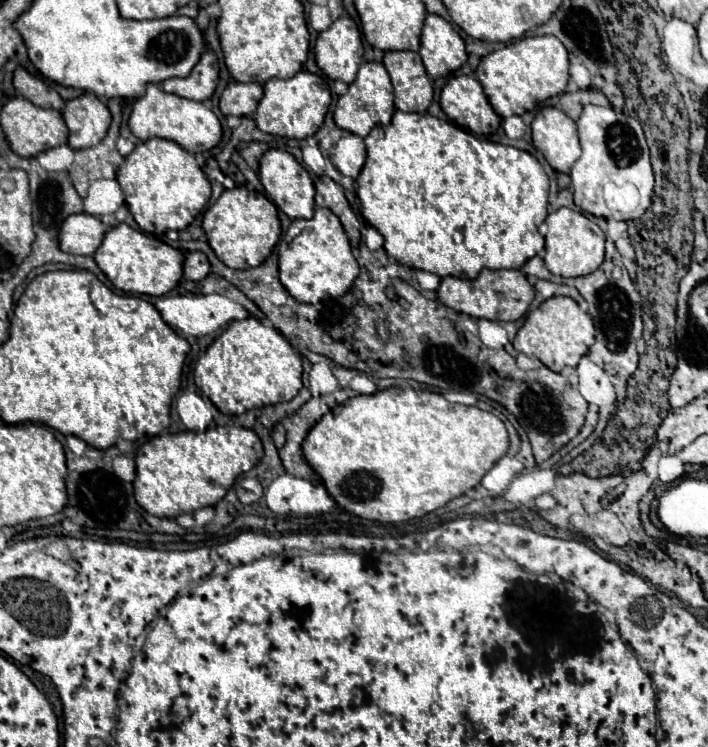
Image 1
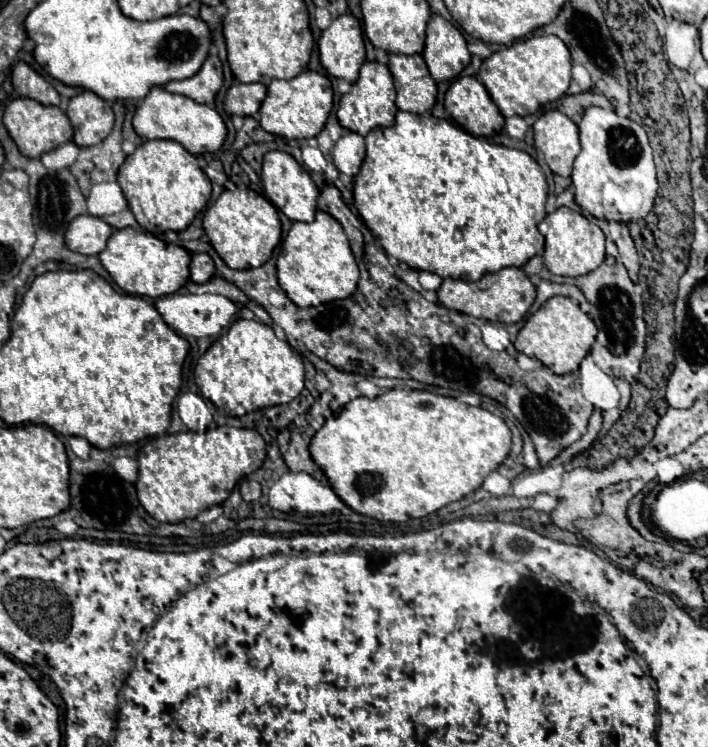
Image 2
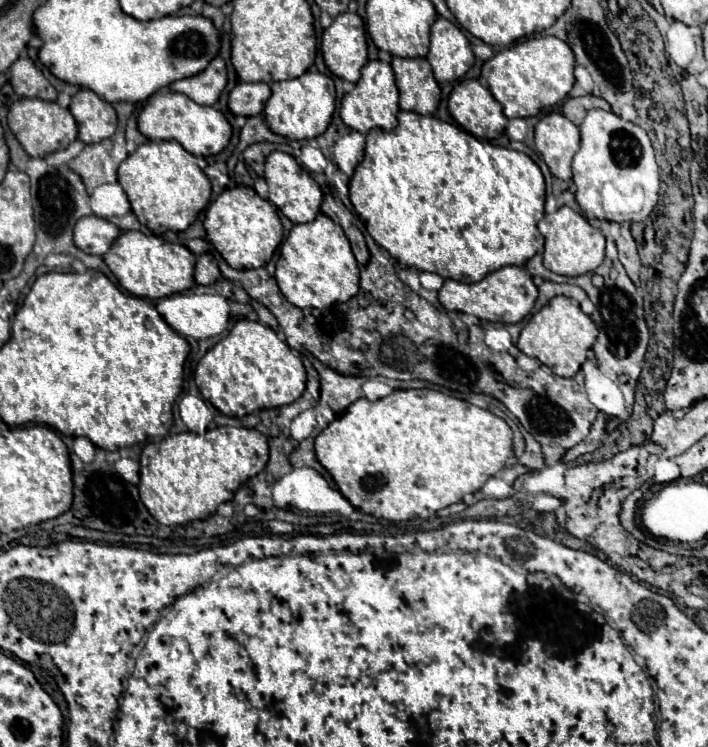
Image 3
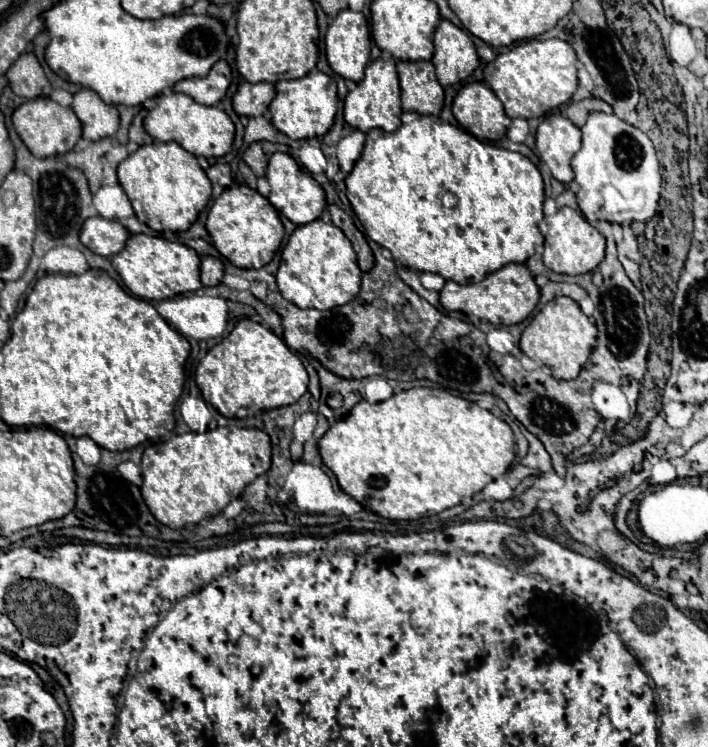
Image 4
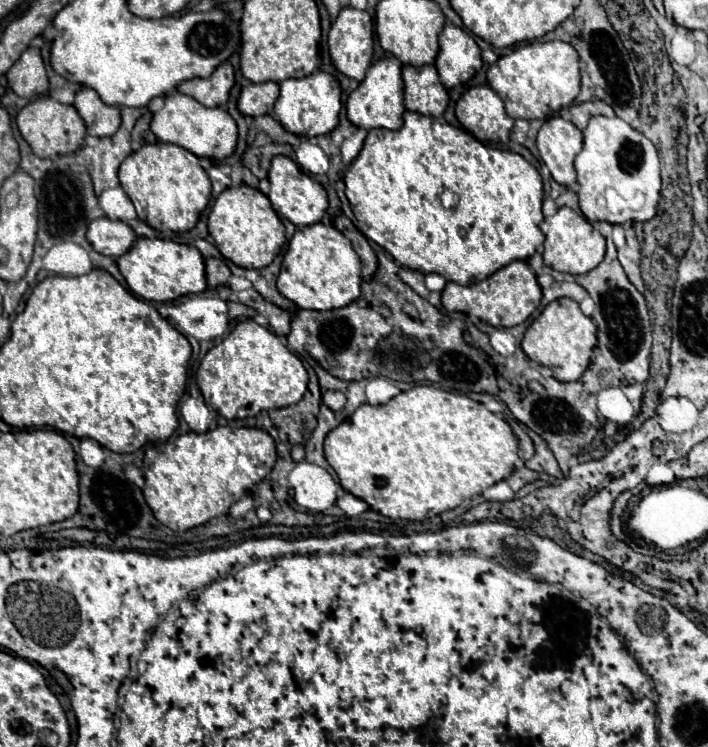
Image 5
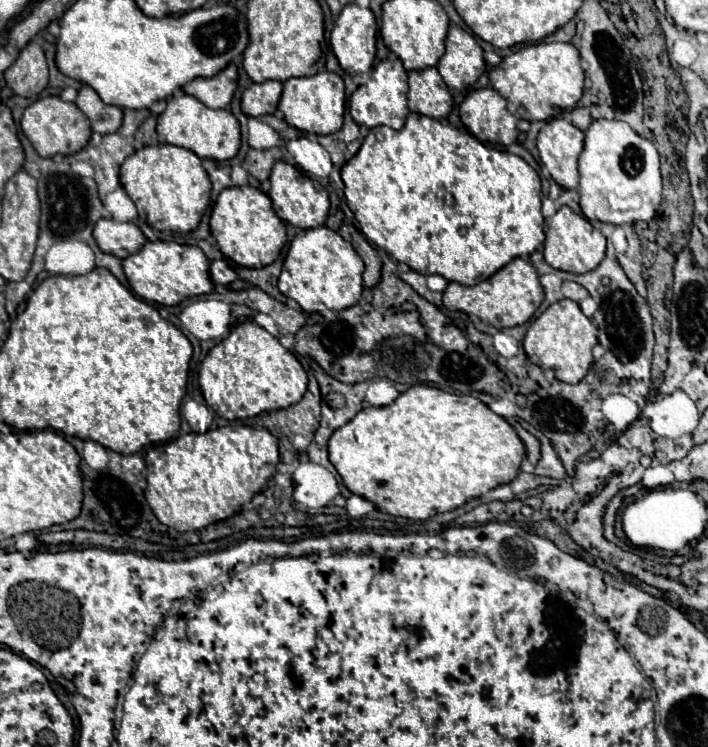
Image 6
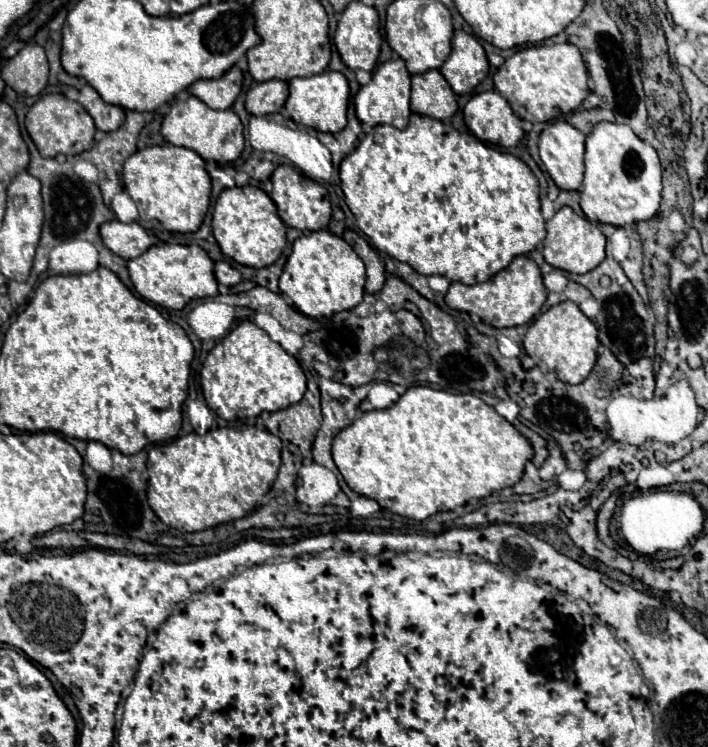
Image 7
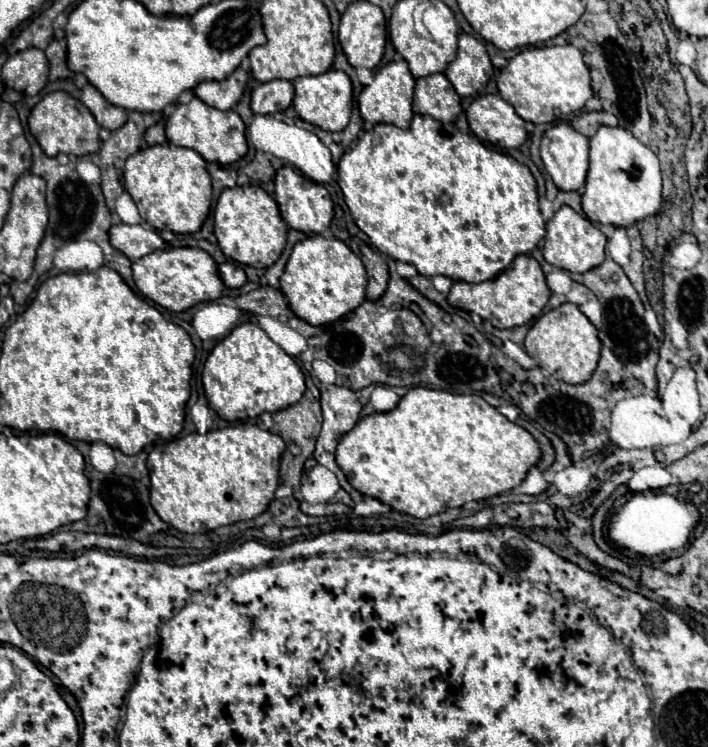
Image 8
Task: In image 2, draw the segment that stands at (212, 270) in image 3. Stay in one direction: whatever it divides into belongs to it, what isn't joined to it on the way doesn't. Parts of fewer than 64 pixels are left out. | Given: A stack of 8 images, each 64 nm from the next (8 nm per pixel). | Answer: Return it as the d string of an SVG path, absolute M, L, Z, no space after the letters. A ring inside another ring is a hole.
M192 254L192 260L190 260L190 280L192 282L208 282L210 276L214 274L214 262L208 254Z

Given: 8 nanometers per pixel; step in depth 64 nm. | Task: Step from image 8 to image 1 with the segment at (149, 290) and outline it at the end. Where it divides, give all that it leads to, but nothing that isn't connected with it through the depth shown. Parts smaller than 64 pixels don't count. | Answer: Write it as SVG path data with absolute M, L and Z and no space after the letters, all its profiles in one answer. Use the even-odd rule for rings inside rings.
M118 224L118 226L112 226L104 234L104 240L94 254L94 260L96 260L98 268L106 274L106 278L118 290L132 292L132 294L162 296L162 294L170 292L182 278L184 254L180 250L160 242L152 234L134 230L128 224Z

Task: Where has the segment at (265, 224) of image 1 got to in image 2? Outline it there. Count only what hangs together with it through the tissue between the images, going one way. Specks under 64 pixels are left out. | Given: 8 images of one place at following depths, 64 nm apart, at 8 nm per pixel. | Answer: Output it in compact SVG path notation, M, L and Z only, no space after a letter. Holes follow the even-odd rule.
M250 188L224 190L220 198L206 210L204 230L206 230L206 236L210 238L210 244L218 252L218 256L230 268L236 268L236 270L262 266L270 258L282 234L276 206L268 198L264 198L262 194Z

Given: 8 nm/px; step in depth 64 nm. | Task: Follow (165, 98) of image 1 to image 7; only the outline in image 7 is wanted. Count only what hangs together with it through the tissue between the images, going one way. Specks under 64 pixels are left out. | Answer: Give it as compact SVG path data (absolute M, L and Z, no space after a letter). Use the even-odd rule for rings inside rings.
M196 96L188 100L174 100L170 102L170 110L162 120L160 134L166 142L174 146L184 146L194 150L204 160L214 162L234 162L244 150L244 136L242 136L242 122L232 110L212 110Z

